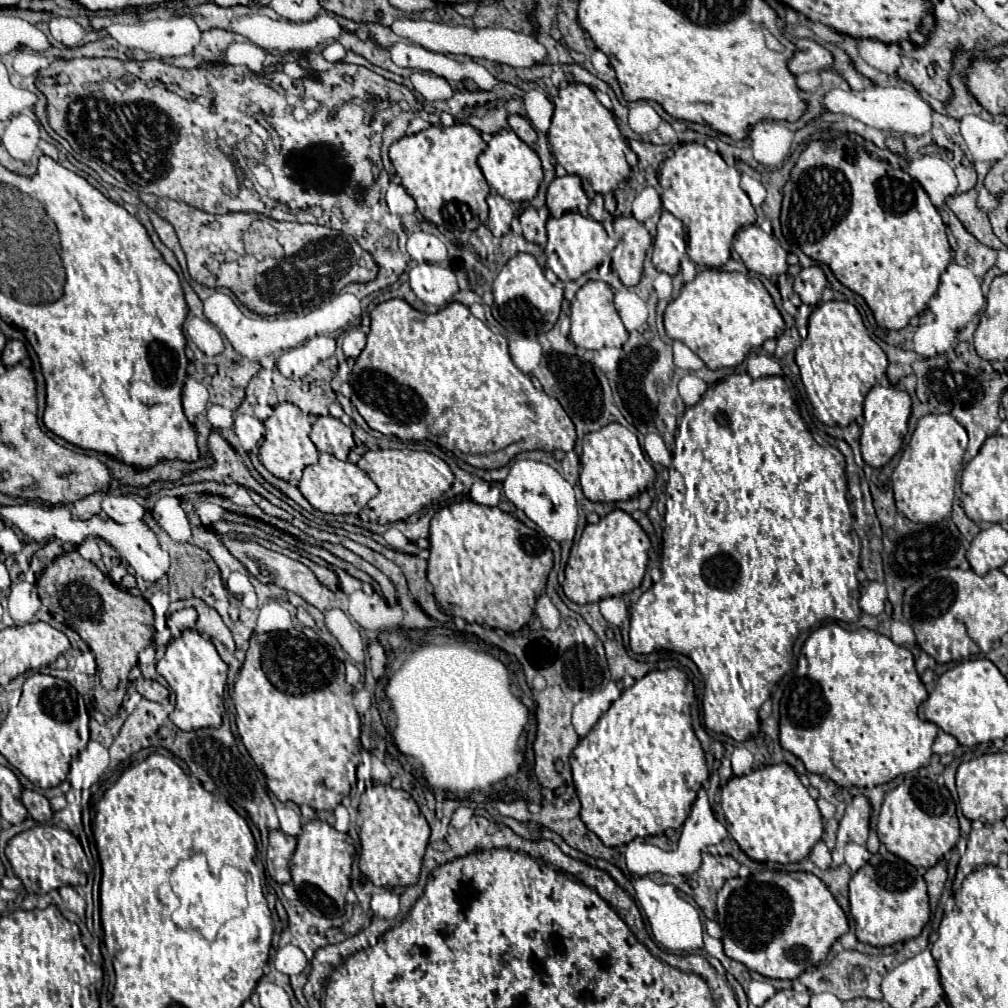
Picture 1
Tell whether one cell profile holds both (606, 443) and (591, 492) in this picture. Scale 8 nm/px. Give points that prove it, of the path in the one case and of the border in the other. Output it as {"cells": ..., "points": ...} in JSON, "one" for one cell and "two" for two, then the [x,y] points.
{"cells":"one","points":[[606,456],[585,482]]}

